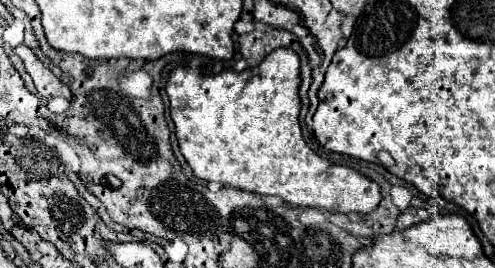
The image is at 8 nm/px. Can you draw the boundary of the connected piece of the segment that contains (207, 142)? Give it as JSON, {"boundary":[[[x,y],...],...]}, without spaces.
{"boundary":[[[274,49],[260,65],[244,71],[224,69],[216,75],[204,75],[200,69],[176,67],[168,75],[166,95],[170,99],[170,117],[176,127],[180,151],[194,175],[204,181],[218,181],[234,189],[260,195],[276,195],[294,207],[316,207],[334,213],[368,213],[378,207],[382,195],[378,183],[352,167],[336,165],[318,157],[302,139],[300,129],[300,61],[292,49]]]}

